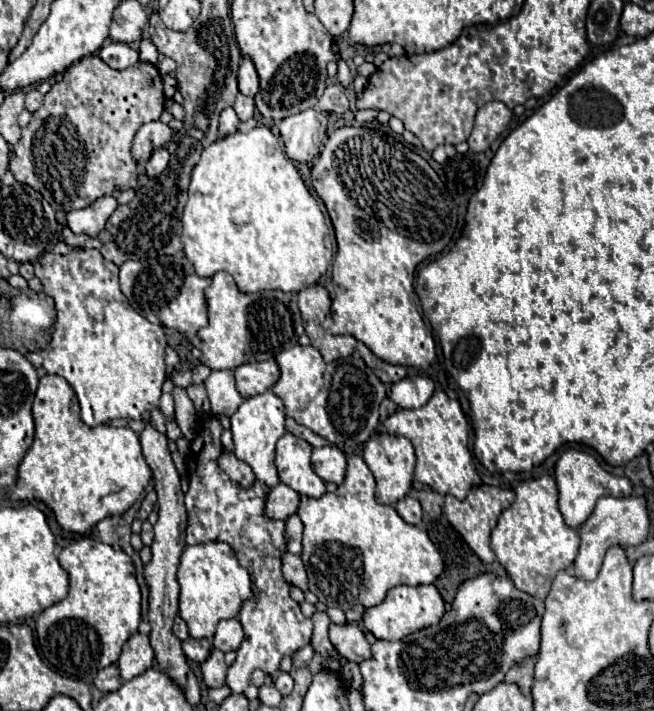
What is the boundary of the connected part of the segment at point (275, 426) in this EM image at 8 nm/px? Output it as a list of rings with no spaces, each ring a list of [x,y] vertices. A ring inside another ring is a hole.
[[[266,390],[264,394],[246,398],[240,404],[240,408],[234,412],[230,422],[232,422],[236,458],[246,462],[254,470],[256,480],[264,482],[270,488],[276,486],[280,480],[278,480],[278,472],[274,466],[274,448],[276,448],[278,438],[282,438],[286,434],[286,424],[284,424],[286,414],[284,414],[282,400],[272,390]]]

